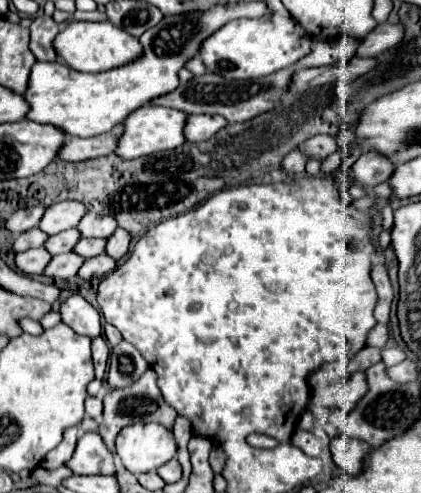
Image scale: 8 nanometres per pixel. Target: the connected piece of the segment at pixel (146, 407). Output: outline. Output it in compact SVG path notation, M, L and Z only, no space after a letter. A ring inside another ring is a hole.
M149 368L133 386L127 386L123 390L111 390L105 400L103 400L105 408L103 408L103 422L99 426L99 434L105 442L105 446L115 452L115 438L121 432L121 428L137 424L137 422L159 422L167 428L173 426L177 412L173 410L173 406L169 406L157 386L157 374Z

